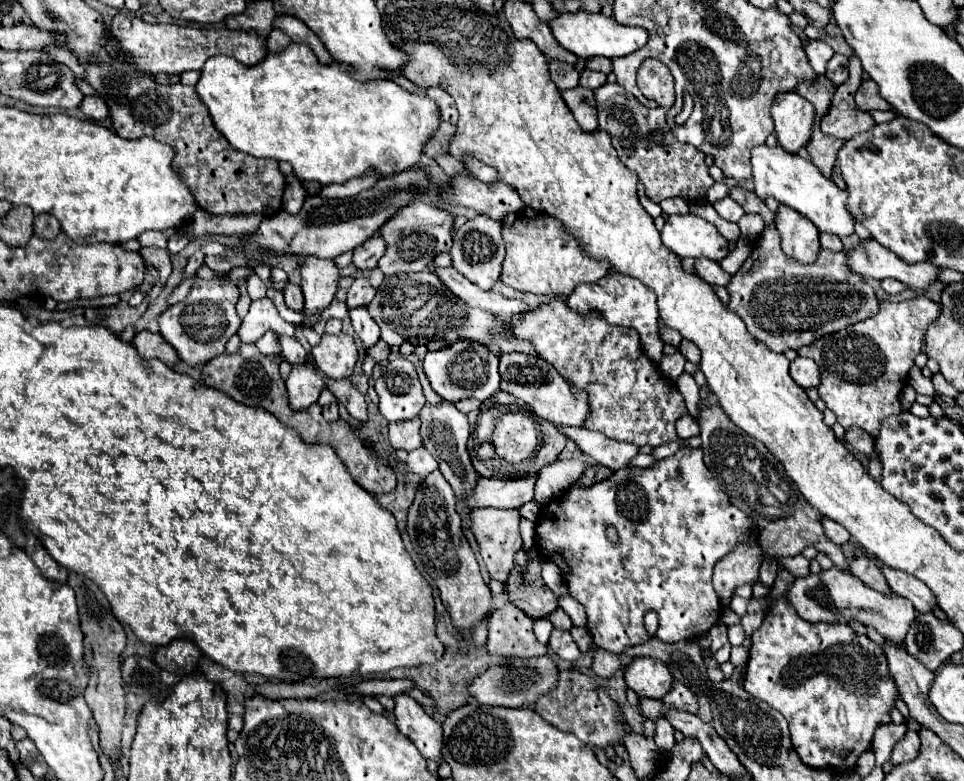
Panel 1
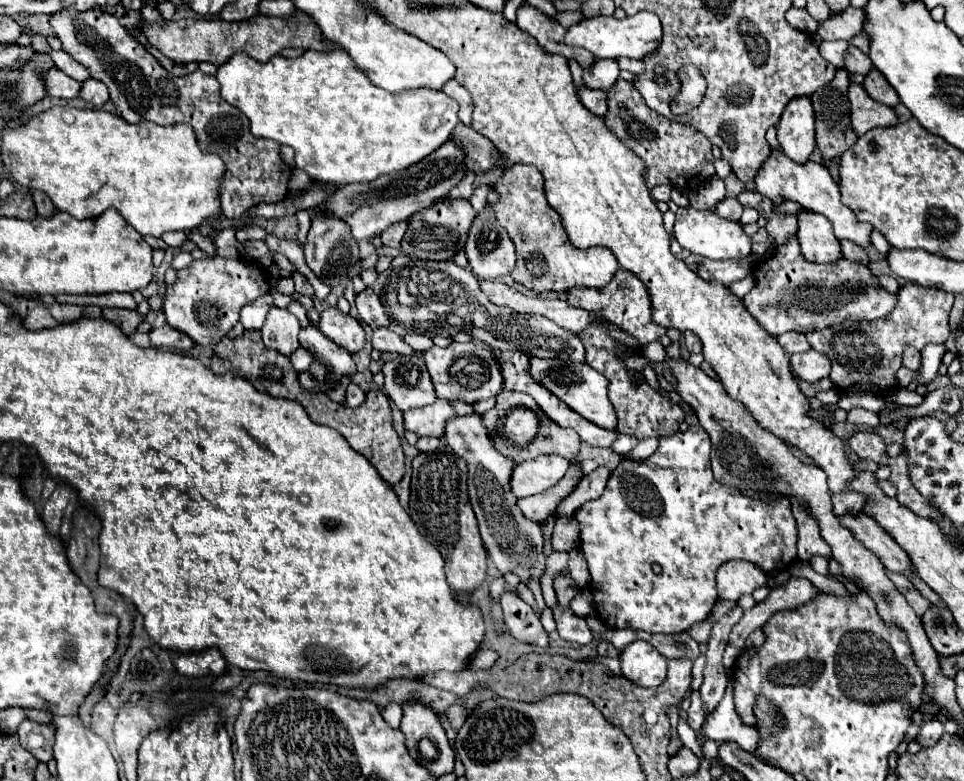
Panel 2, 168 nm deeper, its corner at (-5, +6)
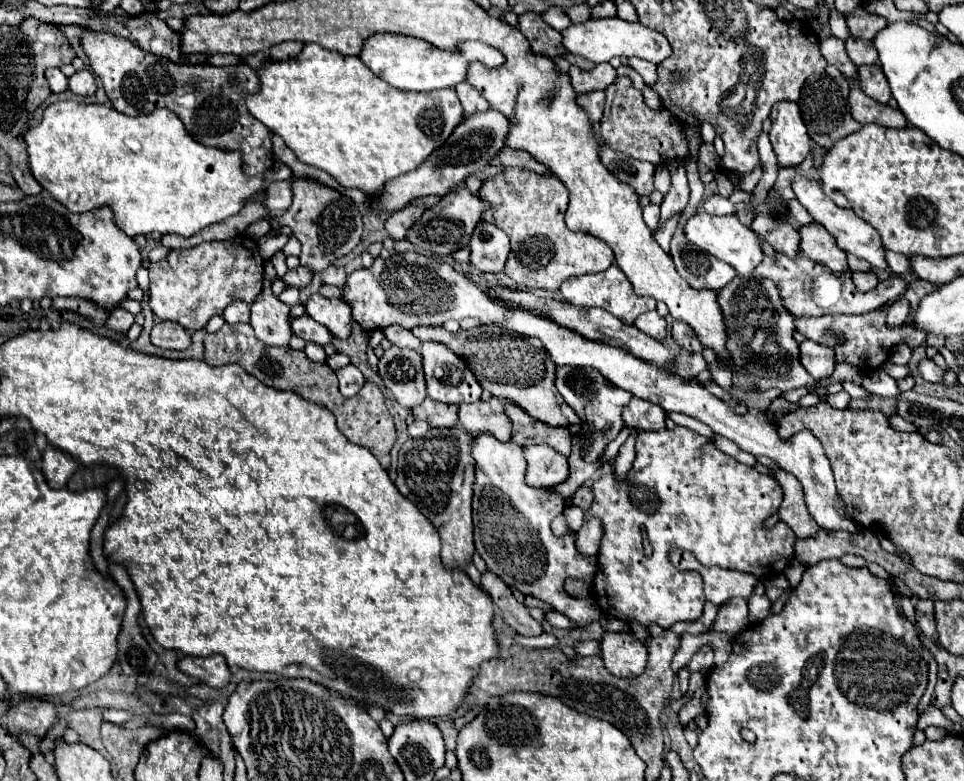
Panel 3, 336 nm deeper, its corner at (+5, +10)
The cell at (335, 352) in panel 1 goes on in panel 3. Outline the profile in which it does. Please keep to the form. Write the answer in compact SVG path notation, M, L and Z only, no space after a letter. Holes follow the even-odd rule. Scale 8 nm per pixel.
M314 294L308 298L306 314L314 318L318 324L326 326L334 338L346 340L352 332L352 314L350 306L344 300L328 300L320 294Z

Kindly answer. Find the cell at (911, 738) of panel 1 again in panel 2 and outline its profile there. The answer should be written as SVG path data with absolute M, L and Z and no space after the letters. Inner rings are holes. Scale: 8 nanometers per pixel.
M932 720L932 722L926 722L922 724L920 728L920 734L918 734L918 742L926 748L926 746L934 746L940 736L944 734L944 726L938 722L938 720Z

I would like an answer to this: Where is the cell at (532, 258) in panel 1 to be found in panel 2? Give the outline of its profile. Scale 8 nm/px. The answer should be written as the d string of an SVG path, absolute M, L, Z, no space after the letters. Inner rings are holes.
M514 164L506 168L504 176L494 184L500 200L490 204L496 220L506 228L516 244L516 268L512 278L534 292L566 292L572 286L606 286L618 270L616 256L602 246L580 250L568 240L562 220L554 208L542 198L542 174L536 166Z

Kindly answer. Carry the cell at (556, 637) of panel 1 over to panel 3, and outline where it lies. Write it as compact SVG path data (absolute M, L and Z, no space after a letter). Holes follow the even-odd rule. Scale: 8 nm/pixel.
M474 434L472 458L476 460L472 498L474 544L488 570L508 586L522 590L522 594L550 604L552 610L564 614L580 630L598 622L602 612L594 598L576 600L562 590L566 578L592 578L596 572L596 558L578 554L574 546L576 532L556 538L550 530L552 520L566 506L564 500L546 488L532 488L524 482L526 460L522 448L514 442L500 442L490 434Z

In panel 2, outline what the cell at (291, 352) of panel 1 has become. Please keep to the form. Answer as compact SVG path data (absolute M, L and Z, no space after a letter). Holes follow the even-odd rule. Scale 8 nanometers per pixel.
M308 326L300 330L300 346L310 350L310 354L320 360L326 362L326 366L330 366L330 374L326 384L332 382L340 382L342 374L354 374L354 360L352 356L342 350L338 344L334 344L330 338L326 338L316 326Z

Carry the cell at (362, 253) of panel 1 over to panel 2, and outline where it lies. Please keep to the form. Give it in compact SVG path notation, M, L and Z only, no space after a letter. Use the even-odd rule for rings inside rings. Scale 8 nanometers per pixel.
M402 220L402 222L396 222L396 224L392 224L390 228L386 228L380 238L382 238L382 242L384 242L386 246L400 248L400 242L402 242L402 236L404 236L406 230L408 230L408 220Z

